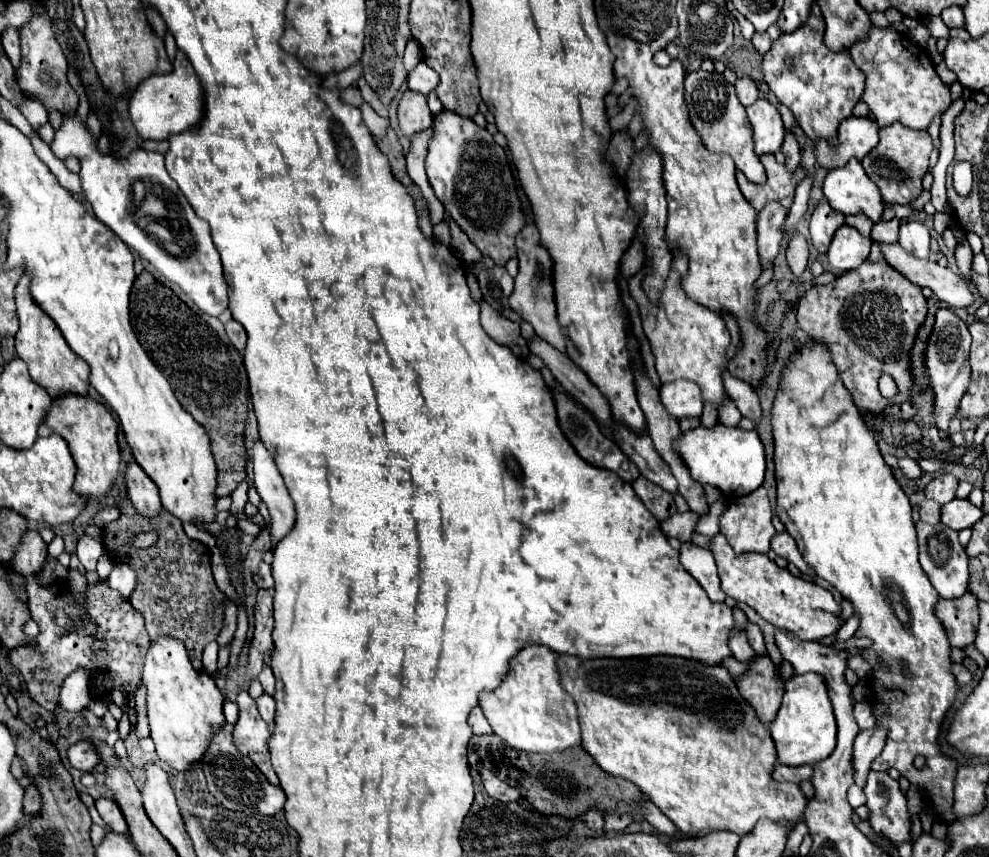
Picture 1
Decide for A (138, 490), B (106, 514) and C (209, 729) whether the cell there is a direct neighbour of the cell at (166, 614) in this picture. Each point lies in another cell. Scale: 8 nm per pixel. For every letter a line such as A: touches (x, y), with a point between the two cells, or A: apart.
A: touches (139, 511)
B: touches (115, 519)
C: touches (184, 647)

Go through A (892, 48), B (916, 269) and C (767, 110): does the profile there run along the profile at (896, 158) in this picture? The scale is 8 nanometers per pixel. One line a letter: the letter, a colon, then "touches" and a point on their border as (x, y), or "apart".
A: touches (904, 125)
B: apart
C: apart

